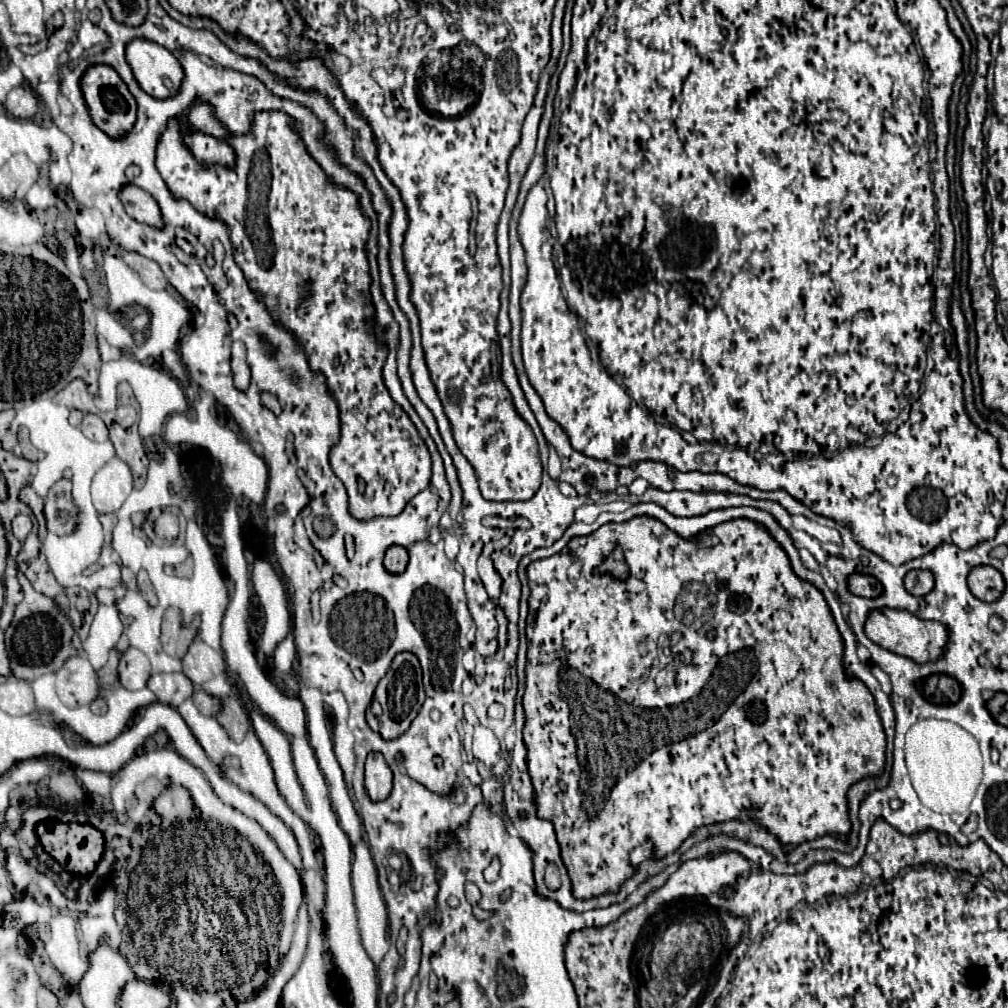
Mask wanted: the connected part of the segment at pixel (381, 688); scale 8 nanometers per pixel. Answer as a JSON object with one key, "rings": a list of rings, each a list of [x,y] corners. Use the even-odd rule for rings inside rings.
{"rings":[[[402,651],[392,659],[388,673],[380,679],[380,683],[374,691],[374,703],[366,711],[368,725],[374,731],[378,731],[384,739],[396,739],[410,727],[410,723],[414,721],[422,703],[424,703],[424,685],[422,685],[420,661],[414,653]]]}

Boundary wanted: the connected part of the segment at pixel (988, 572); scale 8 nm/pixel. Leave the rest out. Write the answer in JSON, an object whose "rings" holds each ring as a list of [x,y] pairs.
{"rings":[[[978,565],[968,575],[970,591],[982,601],[994,601],[1004,591],[1002,575],[990,565]]]}

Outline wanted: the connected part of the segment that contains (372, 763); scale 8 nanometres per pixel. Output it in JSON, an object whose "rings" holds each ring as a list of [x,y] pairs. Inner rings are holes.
{"rings":[[[370,753],[366,759],[366,789],[372,801],[386,799],[392,791],[392,771],[382,753]]]}

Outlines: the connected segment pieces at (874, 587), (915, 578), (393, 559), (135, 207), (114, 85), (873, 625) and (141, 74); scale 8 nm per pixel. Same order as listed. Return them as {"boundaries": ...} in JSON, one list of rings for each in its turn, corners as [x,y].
{"boundaries":[[[[852,573],[848,577],[848,589],[850,589],[850,593],[868,597],[868,599],[882,593],[882,585],[872,575],[864,575],[864,573]]],[[[912,569],[904,577],[904,585],[906,585],[906,591],[912,595],[926,595],[934,587],[934,575],[930,571]]],[[[392,545],[388,551],[386,551],[386,557],[384,557],[384,567],[390,571],[390,573],[402,573],[408,565],[408,553],[404,547],[398,547],[398,545]]],[[[126,183],[120,189],[120,201],[130,217],[138,219],[140,223],[150,223],[152,227],[162,227],[158,203],[154,203],[154,197],[144,189],[136,187],[134,183]]],[[[90,65],[82,79],[80,79],[80,89],[84,95],[84,101],[90,109],[90,117],[92,121],[108,135],[112,137],[120,137],[124,133],[128,133],[134,123],[136,123],[136,99],[132,97],[132,93],[128,91],[126,83],[120,79],[120,75],[108,67],[108,65]]],[[[882,607],[882,609],[872,609],[866,623],[864,623],[864,633],[868,639],[872,639],[876,645],[898,653],[898,655],[906,655],[910,659],[914,659],[916,663],[928,663],[934,661],[942,655],[946,639],[948,639],[948,629],[938,623],[938,621],[924,621],[916,615],[912,615],[910,611],[904,609],[890,609],[890,607]]],[[[140,37],[132,39],[126,45],[126,59],[140,87],[156,99],[174,95],[184,79],[178,59],[166,47],[154,41]]]]}

